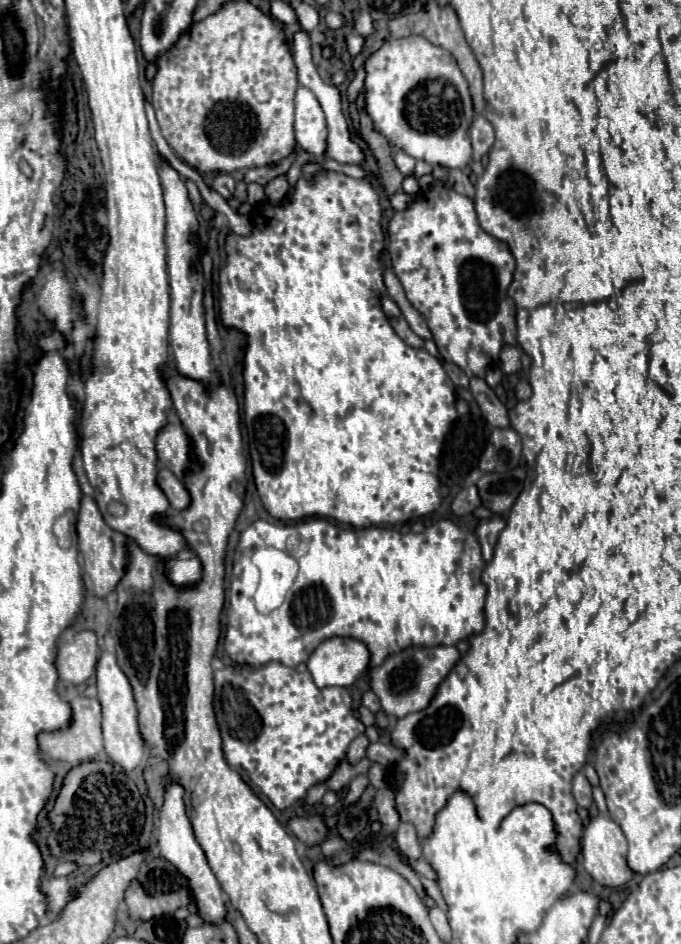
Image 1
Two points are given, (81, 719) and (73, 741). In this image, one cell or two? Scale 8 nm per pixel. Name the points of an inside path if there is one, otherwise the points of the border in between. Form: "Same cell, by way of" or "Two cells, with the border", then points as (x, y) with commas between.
Same cell, by way of (79, 730)

